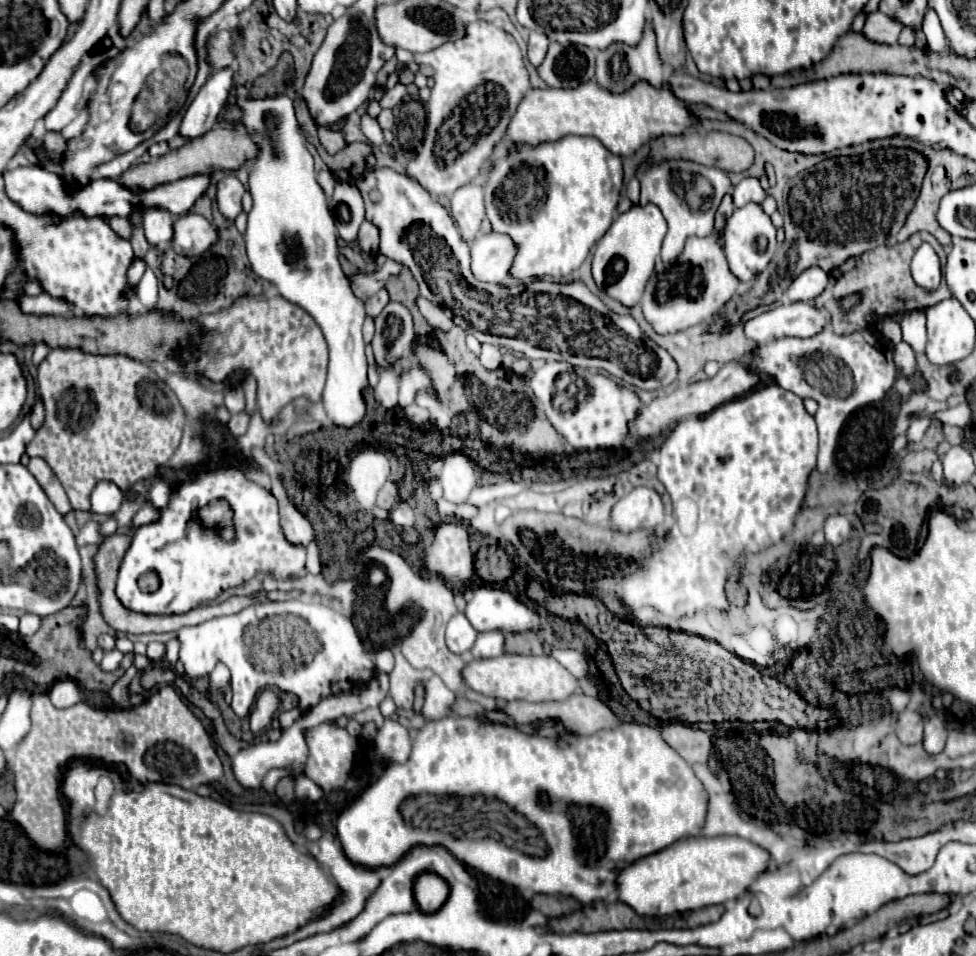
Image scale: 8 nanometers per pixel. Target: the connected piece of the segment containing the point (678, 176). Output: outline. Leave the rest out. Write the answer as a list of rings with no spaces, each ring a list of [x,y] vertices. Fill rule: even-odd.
[[[670,160],[658,166],[652,166],[642,174],[640,184],[642,184],[640,204],[648,204],[648,202],[656,204],[668,222],[668,234],[662,242],[662,260],[666,262],[674,260],[682,252],[688,236],[702,238],[702,236],[714,234],[716,208],[722,196],[730,192],[730,186],[732,186],[726,172],[718,168],[686,162],[686,160]]]

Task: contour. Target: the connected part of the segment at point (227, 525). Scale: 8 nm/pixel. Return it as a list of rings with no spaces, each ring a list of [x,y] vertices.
[[[218,500],[218,502],[210,504],[206,510],[200,512],[200,518],[208,528],[218,530],[222,534],[222,538],[226,538],[226,540],[234,538],[232,512],[230,512],[230,508],[228,508],[228,504],[224,500]]]

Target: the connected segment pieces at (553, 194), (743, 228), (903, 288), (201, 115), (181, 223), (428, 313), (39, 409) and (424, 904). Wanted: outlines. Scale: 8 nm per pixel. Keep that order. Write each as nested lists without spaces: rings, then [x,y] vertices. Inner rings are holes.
[[[564,136],[562,140],[542,142],[536,146],[520,144],[504,148],[504,156],[492,164],[486,182],[486,216],[492,222],[494,232],[508,234],[518,244],[518,254],[510,274],[528,284],[532,278],[568,276],[584,262],[590,248],[604,236],[614,220],[622,186],[622,162],[594,136]]]
[[[746,204],[744,208],[734,210],[734,214],[726,220],[722,240],[724,240],[724,252],[726,252],[726,258],[728,258],[730,272],[736,278],[740,278],[742,282],[748,282],[756,274],[760,274],[768,266],[768,262],[772,260],[774,250],[776,250],[776,228],[774,228],[770,216],[762,210],[760,204]],[[758,236],[764,236],[768,240],[768,248],[766,248],[764,254],[756,252],[756,238]]]
[[[912,234],[904,244],[892,244],[892,246],[878,246],[870,252],[864,252],[862,256],[854,256],[850,260],[846,260],[842,266],[838,266],[834,272],[830,272],[830,284],[826,286],[826,290],[814,298],[814,306],[818,310],[824,310],[824,312],[830,312],[830,314],[838,314],[836,310],[836,302],[850,294],[850,292],[856,292],[856,290],[862,290],[864,292],[864,298],[862,298],[862,304],[858,308],[854,308],[850,314],[846,314],[844,318],[840,318],[840,334],[842,336],[850,336],[854,332],[860,332],[860,330],[866,330],[870,324],[866,322],[868,316],[874,316],[876,322],[882,322],[886,316],[894,316],[894,314],[908,314],[912,310],[926,310],[928,306],[934,306],[936,302],[944,300],[944,298],[950,298],[952,292],[950,292],[950,286],[946,282],[942,282],[940,290],[938,292],[924,292],[920,286],[914,284],[912,280],[912,274],[910,274],[910,260],[914,256],[914,252],[920,248],[922,242],[928,242],[932,244],[942,262],[946,260],[946,252],[942,248],[942,244],[930,236],[930,234]]]
[[[220,68],[210,74],[208,82],[198,92],[198,96],[194,98],[194,102],[190,104],[182,118],[180,126],[182,136],[198,138],[214,126],[214,120],[224,110],[230,90],[234,88],[234,76],[236,72],[232,68]]]
[[[188,212],[174,222],[174,240],[170,246],[176,254],[198,256],[206,252],[214,242],[216,230],[206,218]]]
[[[418,296],[418,308],[420,308],[420,312],[422,312],[422,316],[434,326],[434,328],[442,328],[442,330],[448,330],[452,324],[450,324],[450,320],[444,320],[444,316],[442,316],[442,310],[438,310],[436,306],[432,306],[430,308],[430,304],[422,298],[422,296]]]
[[[39,399],[33,406],[30,412],[30,420],[32,420],[32,428],[34,430],[38,430],[40,426],[42,426],[42,422],[44,422],[45,418],[45,410],[42,404],[42,401]]]
[[[423,872],[413,883],[414,900],[420,912],[438,912],[449,896],[450,888],[447,882],[433,872]]]

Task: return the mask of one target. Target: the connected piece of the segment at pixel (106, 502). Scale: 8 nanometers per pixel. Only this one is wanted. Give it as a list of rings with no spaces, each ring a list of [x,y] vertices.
[[[102,480],[96,484],[92,492],[92,512],[98,514],[112,514],[120,508],[122,502],[122,490],[108,480]]]

